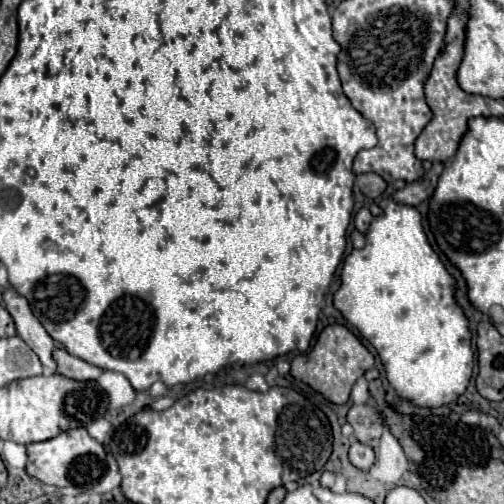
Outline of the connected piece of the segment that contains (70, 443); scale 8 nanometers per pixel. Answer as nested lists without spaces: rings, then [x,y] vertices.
[[[74,428],[58,434],[56,438],[44,442],[32,442],[28,448],[28,466],[26,472],[50,486],[76,486],[76,488],[92,488],[106,474],[106,450],[94,440],[86,428]]]

